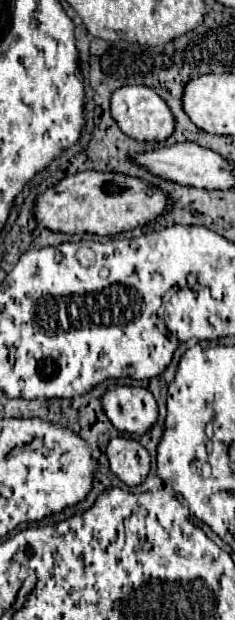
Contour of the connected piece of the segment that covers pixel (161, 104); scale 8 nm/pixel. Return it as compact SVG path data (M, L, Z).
M127 85L121 87L111 95L111 115L121 127L125 135L137 141L147 141L147 143L161 143L169 139L175 131L175 117L167 103L149 87L143 85Z

